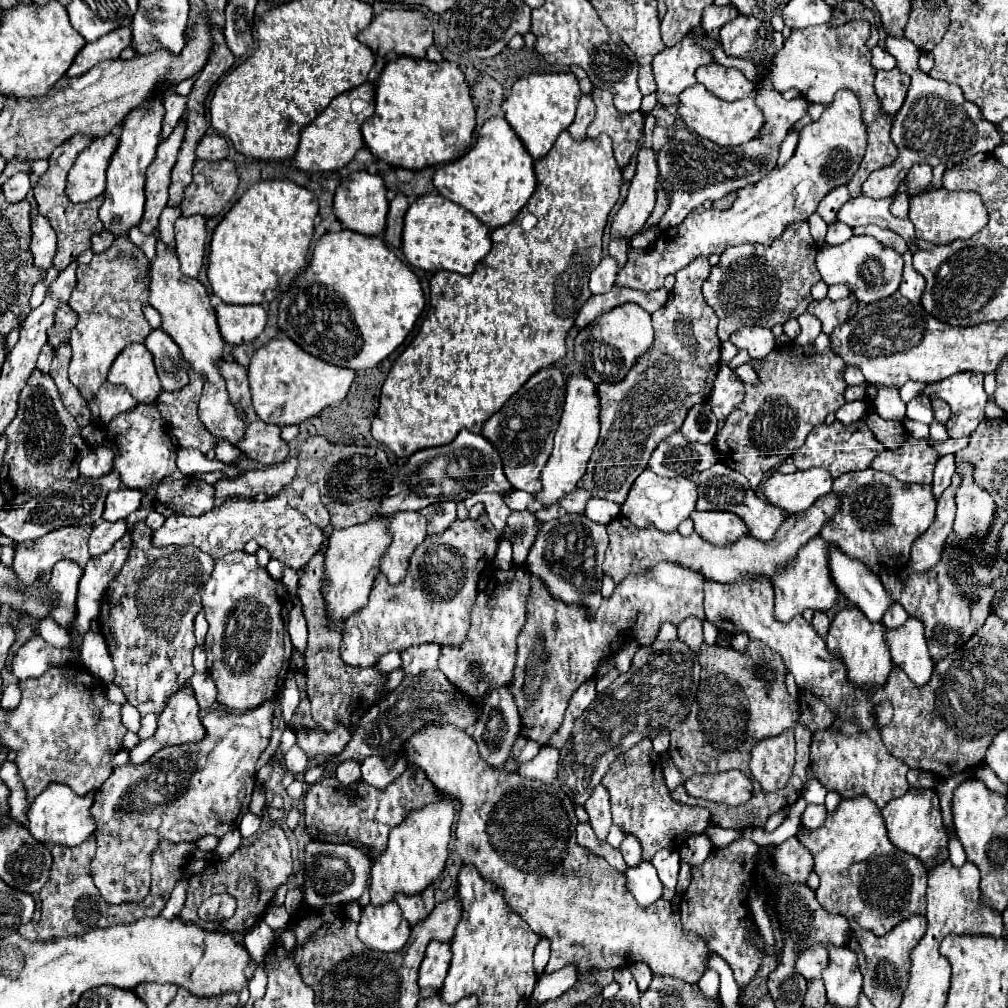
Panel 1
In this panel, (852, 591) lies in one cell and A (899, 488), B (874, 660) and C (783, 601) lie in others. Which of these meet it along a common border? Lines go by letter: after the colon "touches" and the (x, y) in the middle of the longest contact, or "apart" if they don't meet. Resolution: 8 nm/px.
A: touches (852, 557)
B: touches (865, 615)
C: touches (832, 572)

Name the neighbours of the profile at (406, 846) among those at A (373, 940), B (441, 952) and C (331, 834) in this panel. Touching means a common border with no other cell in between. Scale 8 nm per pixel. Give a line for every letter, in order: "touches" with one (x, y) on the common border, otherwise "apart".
A: touches (382, 904)
B: apart
C: touches (399, 824)

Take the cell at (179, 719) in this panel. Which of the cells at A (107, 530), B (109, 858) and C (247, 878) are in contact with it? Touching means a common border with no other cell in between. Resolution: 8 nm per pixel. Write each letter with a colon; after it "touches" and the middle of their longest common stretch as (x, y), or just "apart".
A: apart
B: touches (173, 744)
C: apart

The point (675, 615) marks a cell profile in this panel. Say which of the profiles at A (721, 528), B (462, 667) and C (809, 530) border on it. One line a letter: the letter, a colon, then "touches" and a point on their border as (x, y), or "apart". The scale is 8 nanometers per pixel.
A: apart
B: touches (521, 630)
C: touches (666, 561)

